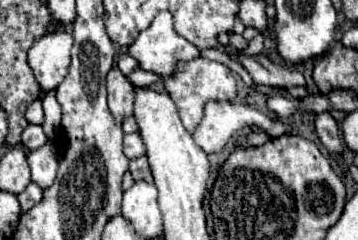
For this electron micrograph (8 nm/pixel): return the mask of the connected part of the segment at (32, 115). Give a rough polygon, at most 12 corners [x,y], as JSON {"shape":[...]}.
{"shape":[[36,99],[26,109],[28,123],[42,125],[42,101]]}

